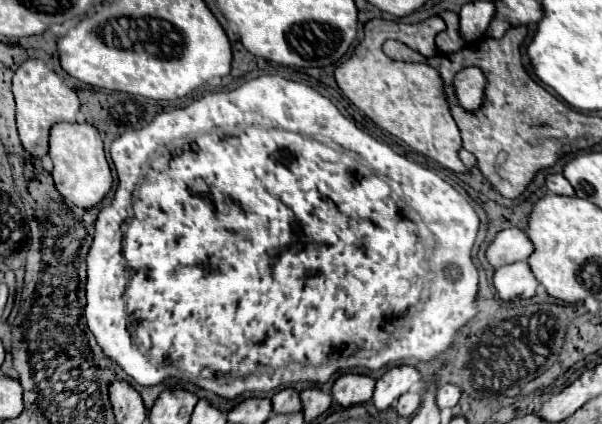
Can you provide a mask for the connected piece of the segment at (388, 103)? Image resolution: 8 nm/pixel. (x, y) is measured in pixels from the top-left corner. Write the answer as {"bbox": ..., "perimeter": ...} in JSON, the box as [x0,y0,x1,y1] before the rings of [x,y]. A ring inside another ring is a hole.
{"bbox":[333,16,469,172],"perimeter":[[[435,16],[417,24],[391,22],[383,18],[369,20],[363,26],[363,38],[359,40],[359,46],[355,46],[353,56],[335,68],[333,78],[339,90],[379,128],[391,132],[395,138],[403,140],[413,150],[433,158],[441,166],[455,172],[467,172],[469,168],[465,168],[457,158],[457,152],[461,150],[461,136],[449,112],[447,94],[439,72],[425,62],[405,64],[389,60],[381,52],[381,44],[387,38],[399,38],[413,50],[423,52],[423,56],[433,56],[437,54],[435,34],[439,34],[441,30],[445,30],[445,22]]]}

